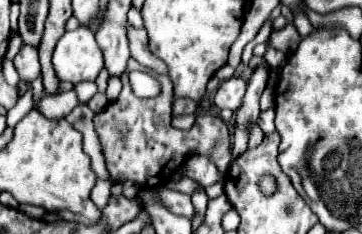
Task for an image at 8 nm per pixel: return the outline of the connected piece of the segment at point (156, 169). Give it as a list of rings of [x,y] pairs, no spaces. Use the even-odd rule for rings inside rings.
[[[145,70],[161,82],[161,94],[157,98],[137,98],[129,86],[127,74],[121,76],[123,90],[119,100],[109,104],[105,110],[95,114],[95,130],[99,134],[109,178],[111,180],[135,180],[139,186],[161,186],[163,180],[171,180],[175,170],[183,164],[189,154],[209,154],[217,168],[227,174],[233,160],[229,148],[227,126],[221,118],[211,114],[197,114],[197,122],[191,130],[177,130],[171,126],[169,114],[173,106],[173,84],[169,76]]]

